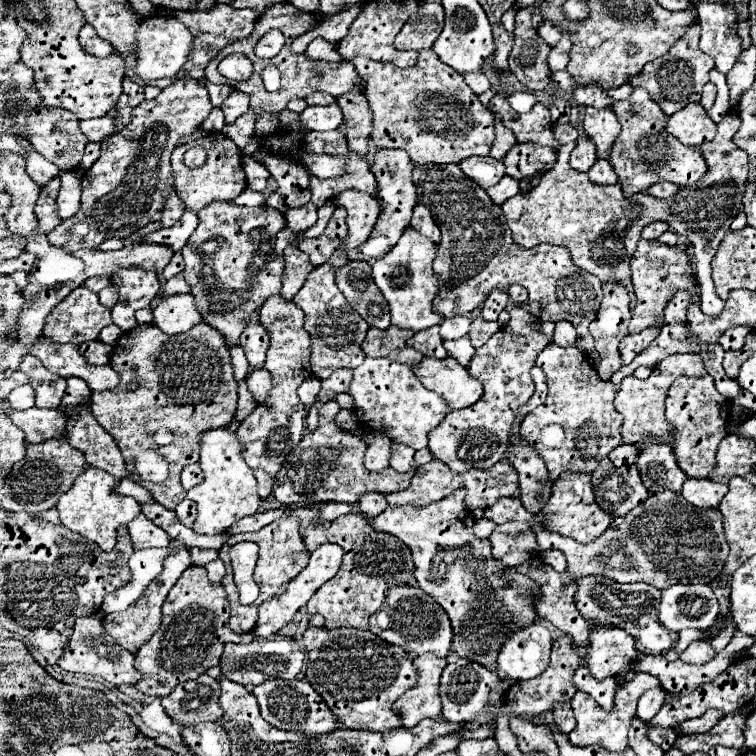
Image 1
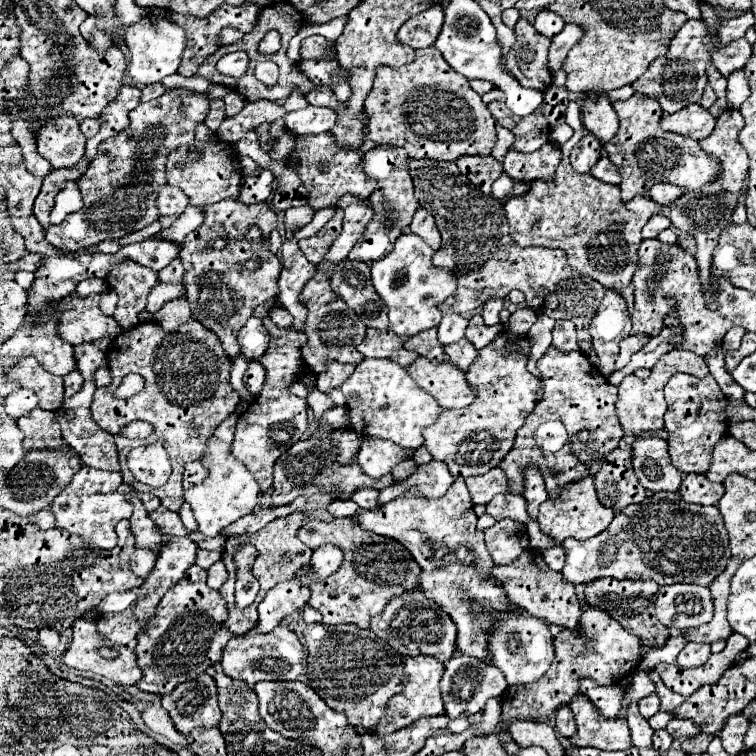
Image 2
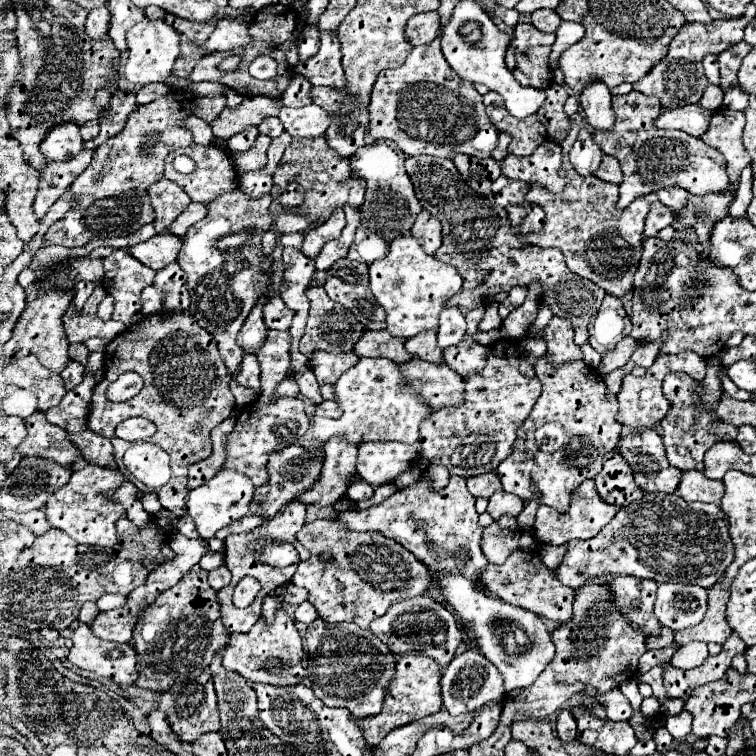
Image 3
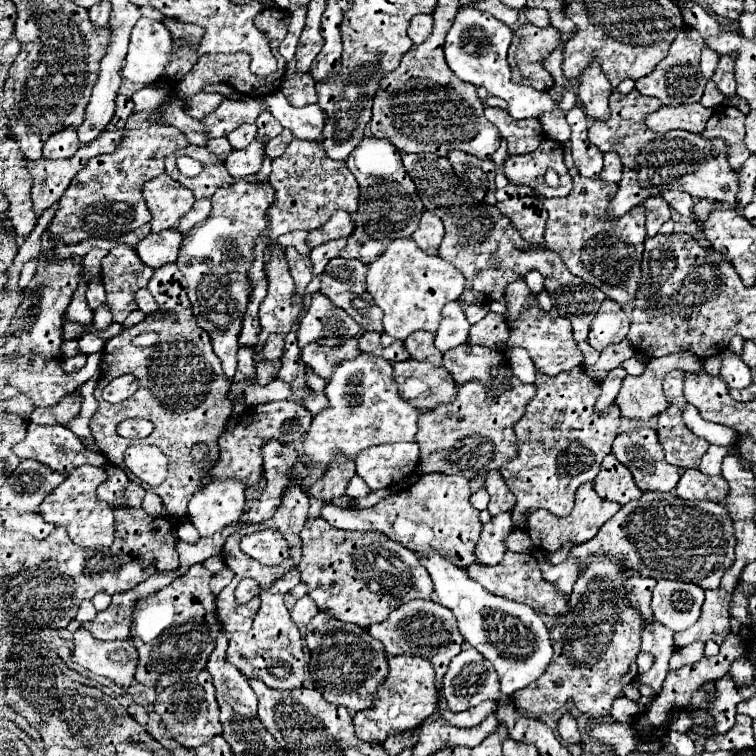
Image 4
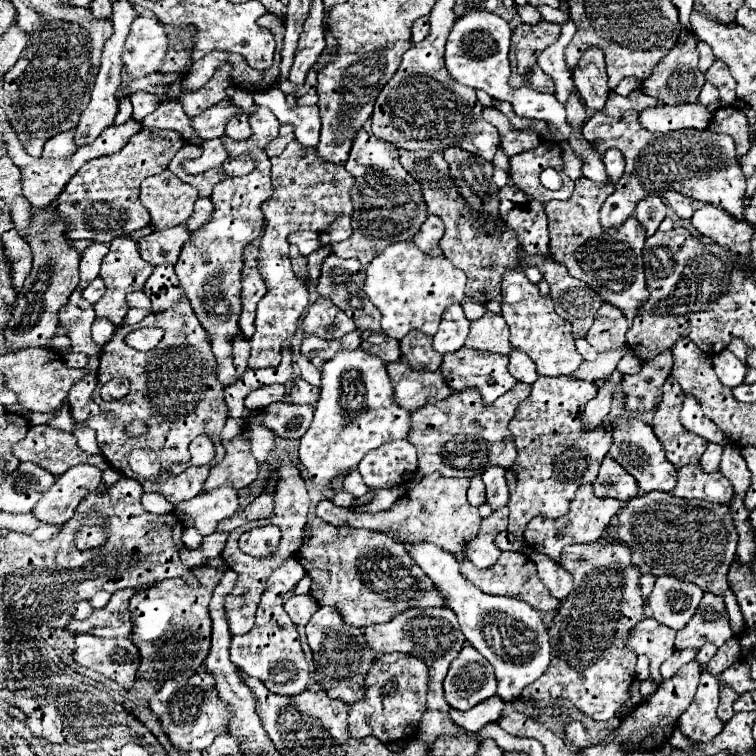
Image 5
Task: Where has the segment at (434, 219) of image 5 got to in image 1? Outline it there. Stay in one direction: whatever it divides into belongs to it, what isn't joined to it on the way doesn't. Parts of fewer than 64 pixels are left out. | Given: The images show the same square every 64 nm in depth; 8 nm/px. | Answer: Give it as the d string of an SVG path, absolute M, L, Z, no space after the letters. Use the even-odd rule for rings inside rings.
M416 204L416 206L414 206L414 214L412 214L410 226L416 228L420 234L432 238L436 244L440 242L440 228L436 226L432 214L428 212L428 208L426 208L424 204Z

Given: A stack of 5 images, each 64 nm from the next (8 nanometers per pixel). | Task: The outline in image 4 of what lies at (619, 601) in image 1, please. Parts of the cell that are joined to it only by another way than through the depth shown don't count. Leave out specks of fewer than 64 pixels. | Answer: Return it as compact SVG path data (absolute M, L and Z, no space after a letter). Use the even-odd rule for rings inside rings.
M630 576L624 582L626 604L632 606L632 608L636 608L644 622L654 622L652 608L650 608L650 600L652 600L654 586L656 586L656 580L648 580L644 576Z

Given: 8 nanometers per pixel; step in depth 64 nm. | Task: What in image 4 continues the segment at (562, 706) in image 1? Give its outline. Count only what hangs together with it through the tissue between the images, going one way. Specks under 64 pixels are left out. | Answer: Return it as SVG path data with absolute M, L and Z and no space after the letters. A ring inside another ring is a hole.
M564 714L560 718L560 722L558 722L558 734L560 734L560 738L564 742L570 742L570 744L582 740L582 734L578 730L578 722L576 722L576 718L572 714Z

